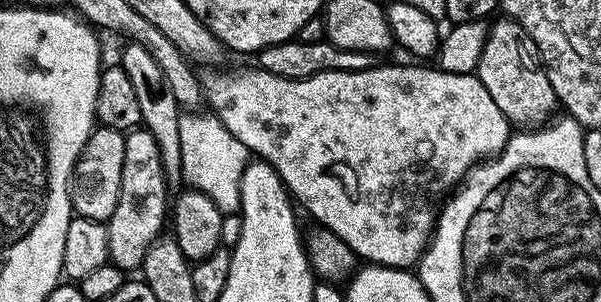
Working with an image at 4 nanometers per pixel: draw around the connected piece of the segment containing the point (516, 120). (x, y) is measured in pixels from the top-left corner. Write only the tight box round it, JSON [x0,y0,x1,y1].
[477,19,559,130]

